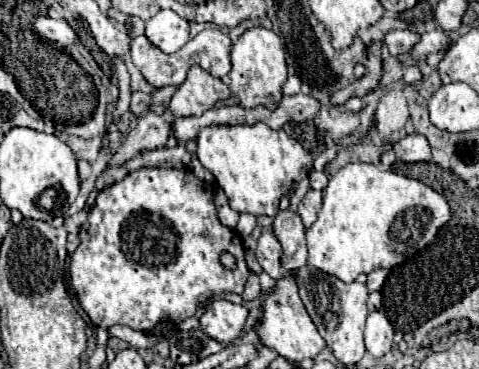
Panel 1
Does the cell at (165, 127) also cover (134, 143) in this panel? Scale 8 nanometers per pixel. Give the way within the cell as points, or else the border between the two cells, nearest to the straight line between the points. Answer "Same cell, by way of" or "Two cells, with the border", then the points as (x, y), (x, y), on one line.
Same cell, by way of (155, 138)

